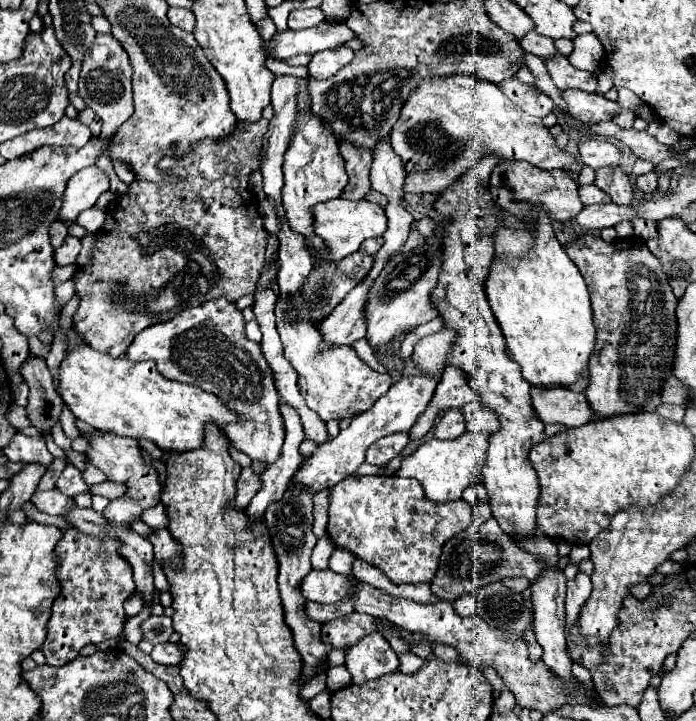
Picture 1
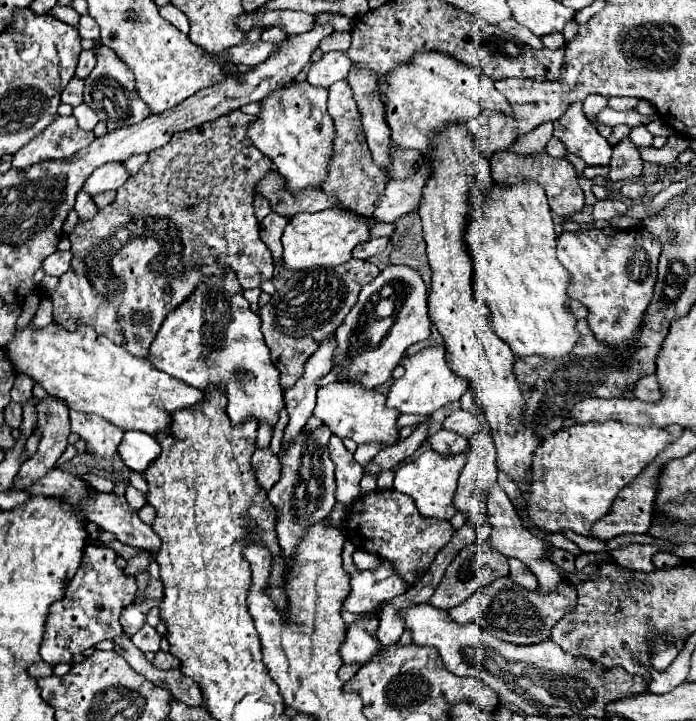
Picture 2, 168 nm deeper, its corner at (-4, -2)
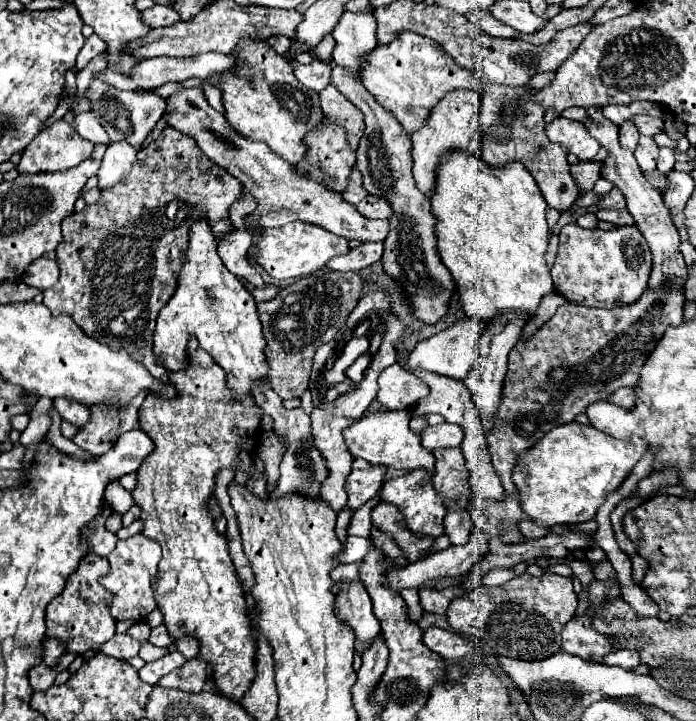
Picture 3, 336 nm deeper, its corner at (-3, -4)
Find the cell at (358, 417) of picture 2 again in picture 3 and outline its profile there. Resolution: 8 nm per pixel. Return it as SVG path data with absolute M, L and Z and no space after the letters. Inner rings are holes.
M407 410L365 412L359 420L353 420L351 428L343 430L343 438L353 456L365 458L371 464L385 464L403 470L427 468L429 472L433 472L435 458L427 448L423 448L421 438L409 430L409 420L411 416Z

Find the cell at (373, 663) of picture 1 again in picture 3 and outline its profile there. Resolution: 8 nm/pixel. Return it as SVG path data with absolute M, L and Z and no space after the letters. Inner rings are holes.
M345 582L345 590L337 594L337 616L353 630L359 642L369 644L381 632L371 598L361 582Z

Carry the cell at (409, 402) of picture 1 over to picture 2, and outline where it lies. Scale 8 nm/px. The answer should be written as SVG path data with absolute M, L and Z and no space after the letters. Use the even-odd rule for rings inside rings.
M444 346L422 348L414 356L406 356L402 366L406 372L400 380L394 380L388 400L390 408L400 410L402 414L432 414L444 404L460 400L460 396L468 390L468 380L460 380L460 376L456 376L452 368L448 368Z

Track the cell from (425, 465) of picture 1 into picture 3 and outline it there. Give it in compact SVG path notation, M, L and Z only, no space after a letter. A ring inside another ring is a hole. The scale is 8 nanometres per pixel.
M411 470L399 478L391 478L381 488L381 500L387 500L403 510L405 524L415 534L427 534L427 536L441 536L443 534L443 518L445 518L445 498L439 498L435 486L433 486L433 474L429 470Z

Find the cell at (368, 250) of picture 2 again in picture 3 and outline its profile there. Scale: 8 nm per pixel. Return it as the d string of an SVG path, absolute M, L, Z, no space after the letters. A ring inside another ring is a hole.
M367 242L361 244L357 248L353 248L349 254L333 258L327 268L331 270L341 270L341 272L349 272L349 270L361 270L371 266L373 262L377 262L383 254L383 242Z

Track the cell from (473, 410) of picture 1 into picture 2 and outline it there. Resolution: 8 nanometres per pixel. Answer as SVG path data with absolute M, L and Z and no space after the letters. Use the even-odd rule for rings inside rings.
M458 408L454 410L444 422L442 422L444 430L452 430L464 438L472 438L472 434L480 428L480 420L476 416L472 416L470 412Z

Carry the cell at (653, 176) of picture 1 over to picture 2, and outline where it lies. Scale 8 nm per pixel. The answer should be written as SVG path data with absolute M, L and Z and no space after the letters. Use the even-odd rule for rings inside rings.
M626 182L626 184L622 186L620 194L622 194L622 196L626 196L626 198L636 200L636 198L640 198L640 196L644 196L644 194L646 194L646 188L644 188L644 186L640 186L640 184L630 184L630 182Z

